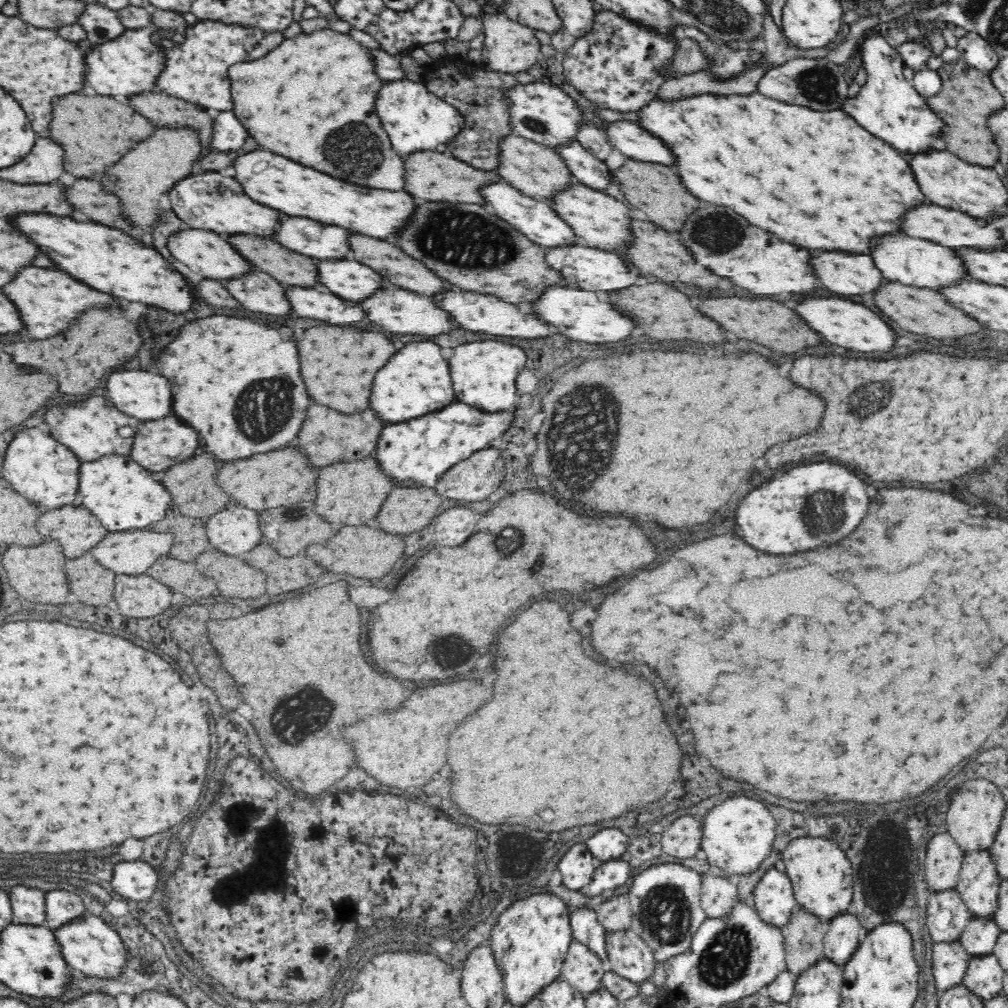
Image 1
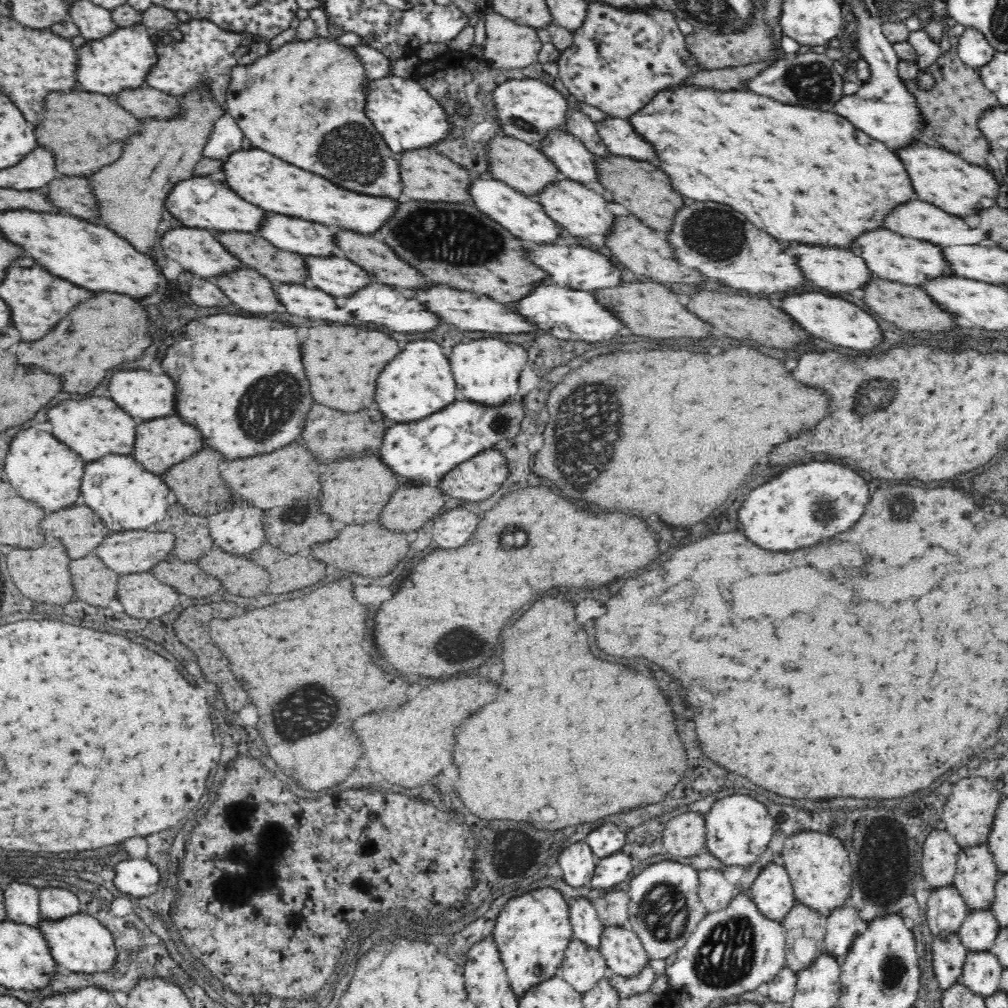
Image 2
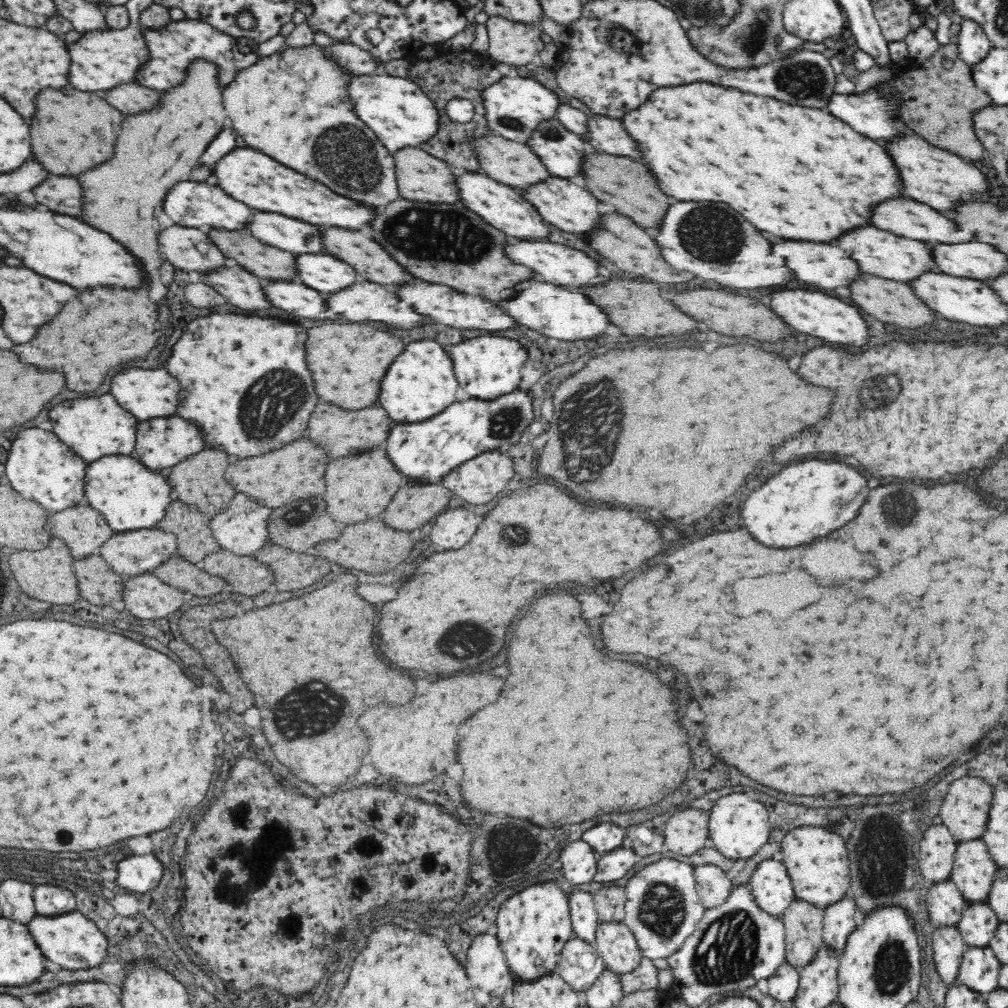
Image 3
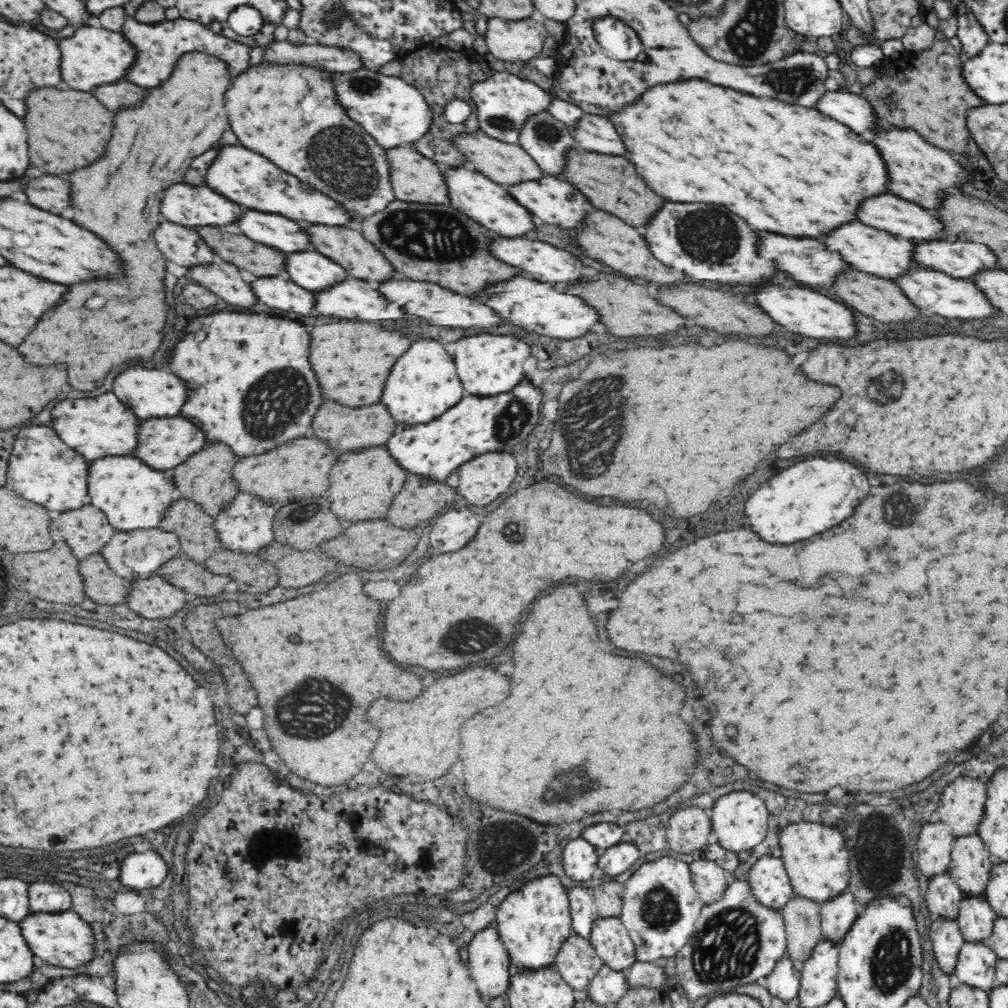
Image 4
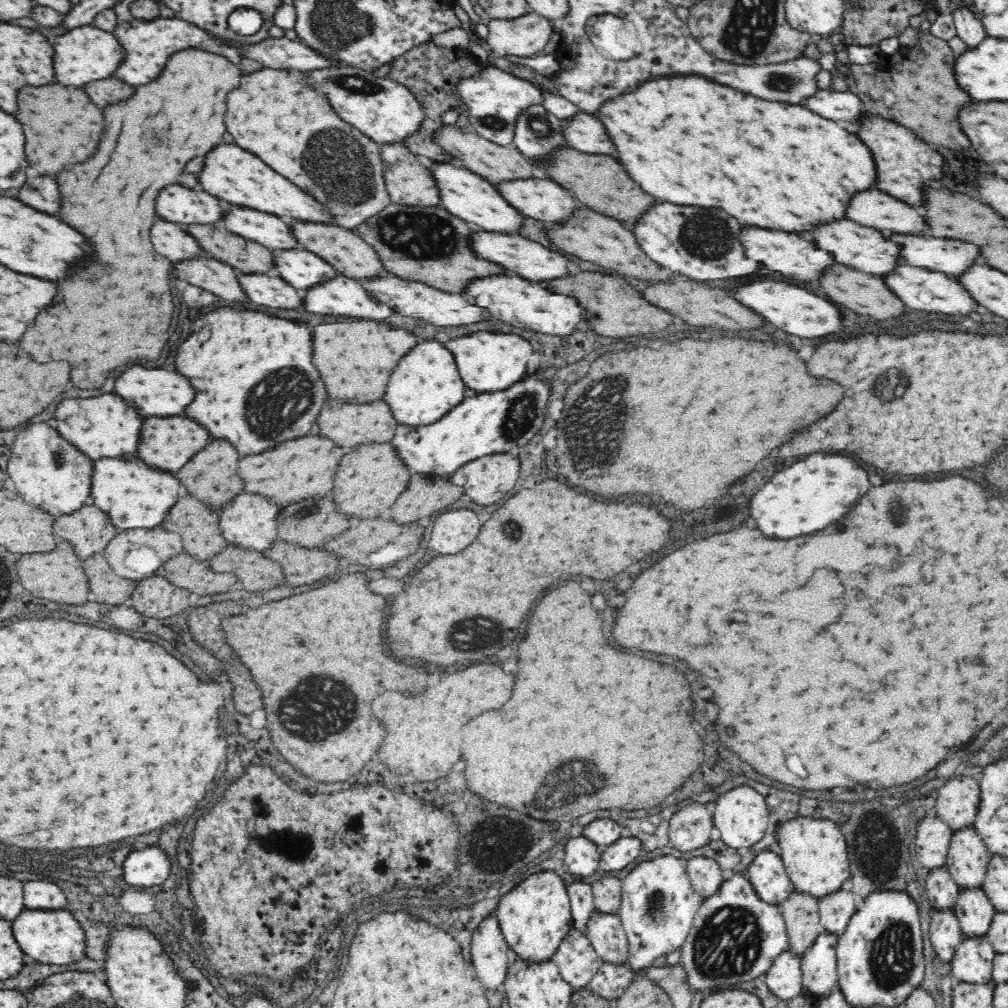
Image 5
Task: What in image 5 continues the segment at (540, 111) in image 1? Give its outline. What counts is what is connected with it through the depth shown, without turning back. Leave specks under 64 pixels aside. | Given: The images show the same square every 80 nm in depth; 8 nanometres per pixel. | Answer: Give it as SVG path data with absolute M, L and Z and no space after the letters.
M491 65L484 66L482 72L472 78L460 80L454 93L458 93L464 99L464 104L468 108L469 129L502 146L513 146L514 130L519 116L530 107L540 106L544 100L544 92L534 83Z

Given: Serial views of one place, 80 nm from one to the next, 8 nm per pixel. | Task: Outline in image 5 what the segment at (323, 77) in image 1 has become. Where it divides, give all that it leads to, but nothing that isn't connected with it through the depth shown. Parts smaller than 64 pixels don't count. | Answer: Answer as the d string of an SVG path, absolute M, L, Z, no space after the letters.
M264 67L244 74L242 84L226 94L226 126L238 146L262 156L262 160L266 160L266 164L270 164L274 170L282 172L286 178L294 180L298 186L306 188L318 200L322 200L338 218L338 224L334 225L354 230L392 203L386 187L380 145L342 119L330 104L328 96L312 88L308 78L306 71L296 68Z

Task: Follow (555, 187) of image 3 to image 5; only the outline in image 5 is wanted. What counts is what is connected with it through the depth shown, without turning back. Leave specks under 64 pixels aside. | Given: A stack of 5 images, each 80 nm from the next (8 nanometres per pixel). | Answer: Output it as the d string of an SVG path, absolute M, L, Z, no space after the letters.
M550 176L512 180L497 186L506 200L522 214L542 220L544 224L568 222L574 218L576 210L584 208L574 192L568 192Z

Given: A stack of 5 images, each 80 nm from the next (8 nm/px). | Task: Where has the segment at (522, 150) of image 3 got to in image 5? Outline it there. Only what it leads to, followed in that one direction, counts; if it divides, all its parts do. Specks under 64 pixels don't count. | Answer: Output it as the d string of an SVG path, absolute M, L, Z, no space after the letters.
M445 124L440 128L440 132L434 134L434 139L454 155L452 164L458 168L467 168L472 172L478 173L497 186L501 183L508 183L512 180L526 180L534 176L534 162L529 159L516 146L502 146L496 144L493 140L488 140L474 130L454 127L454 125Z

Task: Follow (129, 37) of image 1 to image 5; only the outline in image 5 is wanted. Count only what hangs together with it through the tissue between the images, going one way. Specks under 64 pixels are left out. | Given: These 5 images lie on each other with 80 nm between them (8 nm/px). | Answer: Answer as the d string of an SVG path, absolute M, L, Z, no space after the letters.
M93 24L68 29L64 36L54 38L54 62L56 62L56 76L66 86L86 88L90 82L114 78L116 70L126 60L126 47L117 39L114 33L105 32Z

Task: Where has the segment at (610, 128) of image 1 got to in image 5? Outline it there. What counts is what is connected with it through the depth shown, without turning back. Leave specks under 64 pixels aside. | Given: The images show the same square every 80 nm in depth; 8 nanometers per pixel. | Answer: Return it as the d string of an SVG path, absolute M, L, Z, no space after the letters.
M579 110L570 120L562 120L564 125L566 147L590 154L618 154L618 148L606 130L606 124L596 116Z

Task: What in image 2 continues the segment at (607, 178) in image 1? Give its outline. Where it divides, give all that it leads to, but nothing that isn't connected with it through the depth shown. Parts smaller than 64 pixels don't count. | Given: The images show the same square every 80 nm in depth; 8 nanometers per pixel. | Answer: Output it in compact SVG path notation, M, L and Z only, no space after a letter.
M564 129L550 132L539 148L560 167L564 178L598 186L594 184L600 182L600 172L596 166L598 158L592 156L590 151L584 148L582 141L572 133L566 133Z

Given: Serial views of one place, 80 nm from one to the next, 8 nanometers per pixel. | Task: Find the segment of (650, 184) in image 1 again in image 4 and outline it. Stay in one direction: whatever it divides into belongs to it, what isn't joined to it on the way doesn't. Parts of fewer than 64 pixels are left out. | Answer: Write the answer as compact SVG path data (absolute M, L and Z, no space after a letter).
M575 149L570 152L568 168L562 175L566 180L570 180L570 183L582 188L582 193L586 192L584 195L590 196L595 208L618 216L626 224L648 224L654 218L654 214L668 202L666 198L658 196L654 190L648 188L646 180L636 172L636 166L624 156L604 156Z

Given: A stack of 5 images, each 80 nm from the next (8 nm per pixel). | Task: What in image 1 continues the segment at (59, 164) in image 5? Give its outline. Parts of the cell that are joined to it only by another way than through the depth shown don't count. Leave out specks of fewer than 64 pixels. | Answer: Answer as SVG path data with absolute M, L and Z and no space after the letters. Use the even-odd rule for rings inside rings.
M66 96L54 104L54 128L52 138L64 144L66 148L66 170L76 176L104 176L104 172L114 166L128 150L138 142L148 140L156 126L136 112L130 102L122 104L112 96ZM82 126L82 128L76 128Z

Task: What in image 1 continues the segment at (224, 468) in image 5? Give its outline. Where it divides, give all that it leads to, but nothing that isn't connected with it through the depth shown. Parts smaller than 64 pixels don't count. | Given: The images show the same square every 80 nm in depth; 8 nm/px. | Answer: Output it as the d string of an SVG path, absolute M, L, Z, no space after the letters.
M210 454L194 456L182 464L174 464L174 468L162 472L160 482L166 486L178 486L178 492L172 492L172 502L180 508L182 516L206 516L206 512L218 512L222 504L226 504L226 496L214 488L212 474L216 470L216 460Z

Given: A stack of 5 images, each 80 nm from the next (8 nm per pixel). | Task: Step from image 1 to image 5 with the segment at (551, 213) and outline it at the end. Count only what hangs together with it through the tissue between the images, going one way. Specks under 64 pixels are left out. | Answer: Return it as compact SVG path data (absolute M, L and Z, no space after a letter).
M429 162L429 164L440 187L442 195L440 206L448 209L450 213L470 224L478 224L488 232L504 232L505 235L516 235L518 230L526 226L526 218L520 214L520 209L511 205L502 195L500 188L485 180L483 176L467 168L458 168L452 163Z

